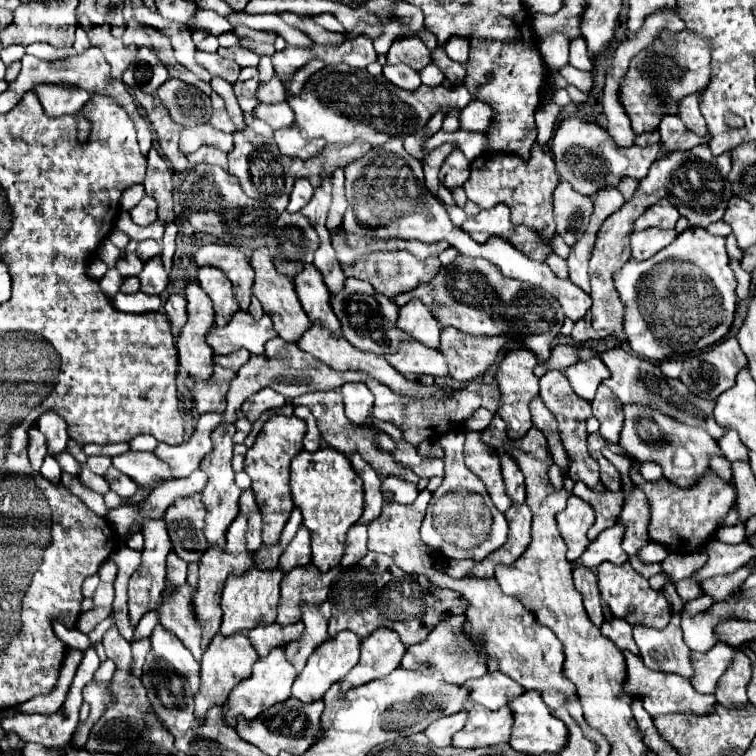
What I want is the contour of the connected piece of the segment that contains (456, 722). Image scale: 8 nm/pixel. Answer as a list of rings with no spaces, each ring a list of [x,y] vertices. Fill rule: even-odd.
[[[459,712],[459,714],[451,714],[451,716],[443,716],[439,720],[435,720],[427,730],[425,736],[435,744],[435,746],[451,746],[453,734],[459,732],[465,726],[467,720],[467,712]]]

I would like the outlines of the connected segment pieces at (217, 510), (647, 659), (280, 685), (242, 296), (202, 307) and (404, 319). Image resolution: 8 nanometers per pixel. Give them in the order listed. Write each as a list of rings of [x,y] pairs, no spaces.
[[[219,424],[215,428],[215,432],[211,434],[213,438],[213,450],[209,456],[205,456],[205,460],[201,462],[201,470],[209,476],[207,486],[201,492],[201,500],[205,504],[207,516],[205,516],[205,538],[209,542],[209,546],[213,548],[225,548],[225,528],[229,528],[229,520],[233,520],[233,516],[239,512],[239,494],[241,490],[235,486],[235,472],[231,468],[231,458],[233,458],[233,434],[235,434],[235,426],[233,424]]]
[[[673,616],[669,626],[663,630],[641,628],[641,624],[637,624],[633,626],[633,638],[639,646],[641,658],[647,668],[691,678],[693,674],[689,662],[691,650],[683,642],[679,616]]]
[[[274,648],[266,657],[257,659],[253,666],[253,674],[251,678],[243,680],[231,694],[227,704],[223,706],[223,722],[229,728],[237,726],[237,718],[245,718],[245,720],[255,720],[261,712],[265,712],[267,708],[271,708],[277,702],[283,702],[291,696],[291,686],[295,682],[295,668],[287,662],[285,658],[285,648]]]
[[[207,244],[197,252],[195,262],[199,266],[215,266],[225,272],[225,276],[233,282],[233,292],[239,302],[239,308],[245,312],[251,302],[251,286],[255,272],[241,250],[231,244]]]
[[[187,282],[185,288],[189,320],[177,340],[179,362],[193,380],[209,380],[213,374],[213,350],[207,344],[209,328],[215,324],[215,314],[209,296],[197,282]]]
[[[417,298],[409,300],[405,306],[399,308],[397,328],[401,328],[401,332],[409,334],[413,340],[425,344],[427,348],[439,348],[439,336],[443,326]]]

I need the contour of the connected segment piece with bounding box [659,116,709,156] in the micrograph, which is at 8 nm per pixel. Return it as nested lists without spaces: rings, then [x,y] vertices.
[[[665,116],[661,120],[659,126],[659,134],[661,134],[661,144],[663,144],[663,156],[675,152],[675,150],[689,150],[697,144],[707,144],[709,140],[687,132],[687,128],[683,126],[679,116]]]

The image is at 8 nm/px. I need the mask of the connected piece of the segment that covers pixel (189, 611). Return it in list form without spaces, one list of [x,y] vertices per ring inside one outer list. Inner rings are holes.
[[[183,584],[183,586],[175,586],[177,592],[173,592],[173,596],[169,596],[169,600],[163,598],[159,612],[161,612],[161,626],[167,628],[169,632],[173,632],[189,650],[191,654],[197,658],[197,662],[201,660],[201,624],[195,620],[193,614],[193,606],[191,606],[191,598],[193,598],[193,586]]]

